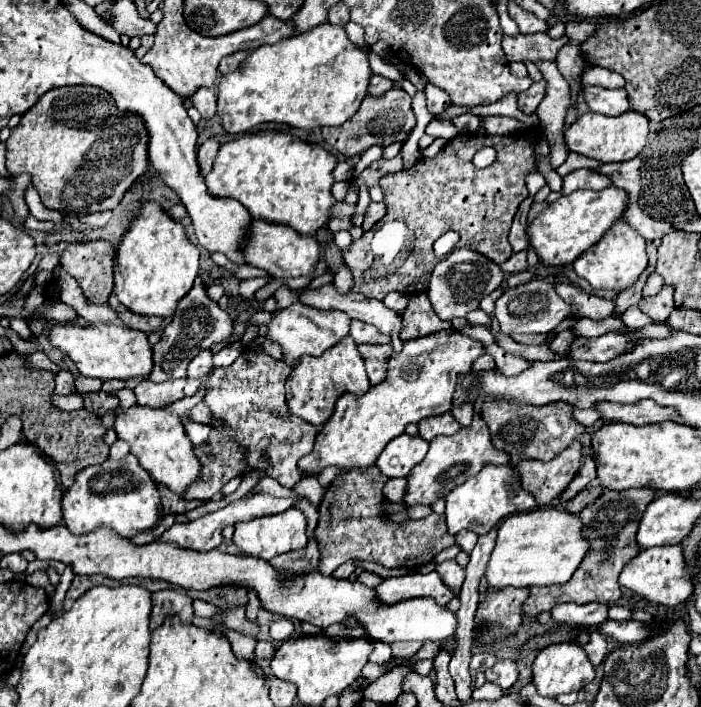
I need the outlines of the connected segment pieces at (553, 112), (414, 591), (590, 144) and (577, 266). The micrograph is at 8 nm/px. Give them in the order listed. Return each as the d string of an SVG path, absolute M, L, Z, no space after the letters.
M537 63L537 67L541 69L547 83L547 95L537 107L537 117L547 129L547 139L551 145L551 165L557 169L569 155L563 143L563 123L565 111L569 107L569 83L561 77L555 63Z
M407 573L401 577L389 577L383 579L375 587L377 599L381 603L395 605L397 601L403 599L413 599L413 597L433 597L437 605L447 605L449 599L453 597L453 591L439 579L439 573Z
M587 111L565 131L565 143L569 151L609 163L609 161L627 161L627 159L637 157L645 147L647 135L649 135L649 119L645 119L637 111L621 113L615 117Z
M617 221L611 231L589 249L589 253L583 253L573 263L573 269L579 277L587 279L593 289L613 289L623 291L637 283L637 279L643 275L643 271L649 265L649 257L645 251L645 241L641 235L637 235L635 229L631 229L625 221Z

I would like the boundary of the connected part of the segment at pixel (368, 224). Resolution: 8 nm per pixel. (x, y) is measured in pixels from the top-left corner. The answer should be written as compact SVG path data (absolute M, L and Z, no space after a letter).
M371 203L367 213L365 213L365 221L363 221L363 231L369 231L377 221L381 221L385 217L387 209L385 203Z

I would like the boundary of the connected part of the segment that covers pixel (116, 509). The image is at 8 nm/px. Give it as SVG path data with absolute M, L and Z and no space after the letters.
M133 453L119 461L107 459L101 465L85 467L75 475L75 485L63 495L63 521L73 535L93 533L101 527L113 529L123 539L155 529L163 519L157 483L139 465Z

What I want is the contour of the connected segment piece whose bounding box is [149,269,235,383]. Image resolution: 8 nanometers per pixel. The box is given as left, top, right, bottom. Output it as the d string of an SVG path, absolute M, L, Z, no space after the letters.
M205 269L199 271L199 275L193 283L193 289L179 301L179 305L177 305L177 309L171 317L171 323L163 331L161 341L157 345L153 345L155 367L153 367L153 373L151 373L149 379L155 381L155 383L185 377L189 361L201 349L211 349L213 345L227 341L235 331L235 321L229 317L229 313L221 311L219 305L207 295L207 287L205 287L205 281L203 281L205 273L207 273Z

